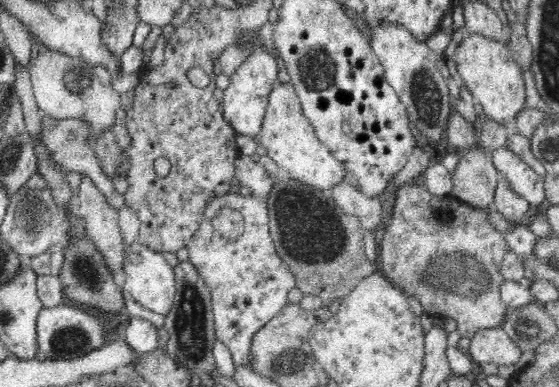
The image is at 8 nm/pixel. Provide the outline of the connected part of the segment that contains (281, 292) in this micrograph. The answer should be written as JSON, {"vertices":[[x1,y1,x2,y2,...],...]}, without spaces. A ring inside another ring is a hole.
{"vertices":[[226,192,221,196,214,196,207,201,205,209,206,218,201,222,200,227,187,243,188,260,192,262,197,273,200,273,211,293,214,313,214,332,216,338,224,344,232,354,233,364,236,369,240,365,246,365,251,361,252,339,260,329,264,328,282,309,286,308,288,302,288,292,295,287,295,278,288,264,282,261,275,250,275,245,270,237,270,227,268,227,268,206,266,199,257,196,242,196,240,193],[229,206,240,211,240,217,246,222,245,230,236,239,226,239,222,237,210,222,216,215,218,209]]}

